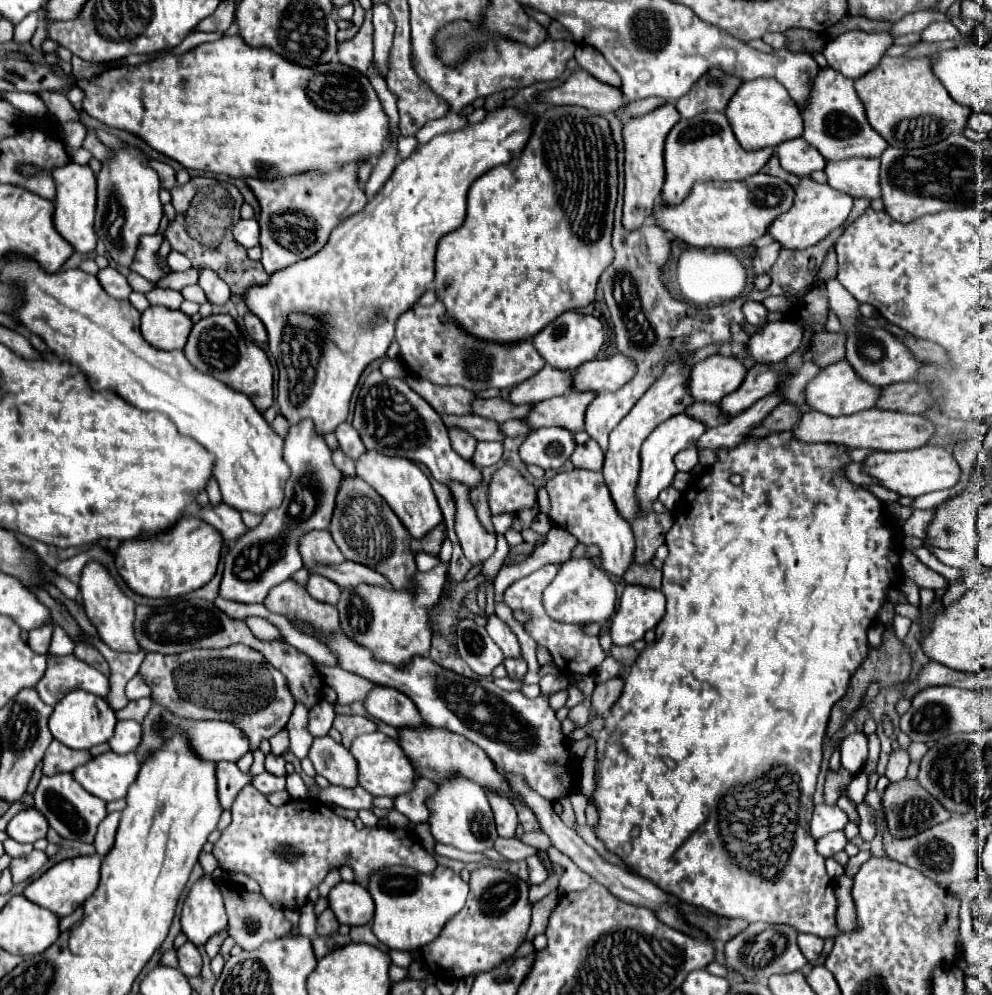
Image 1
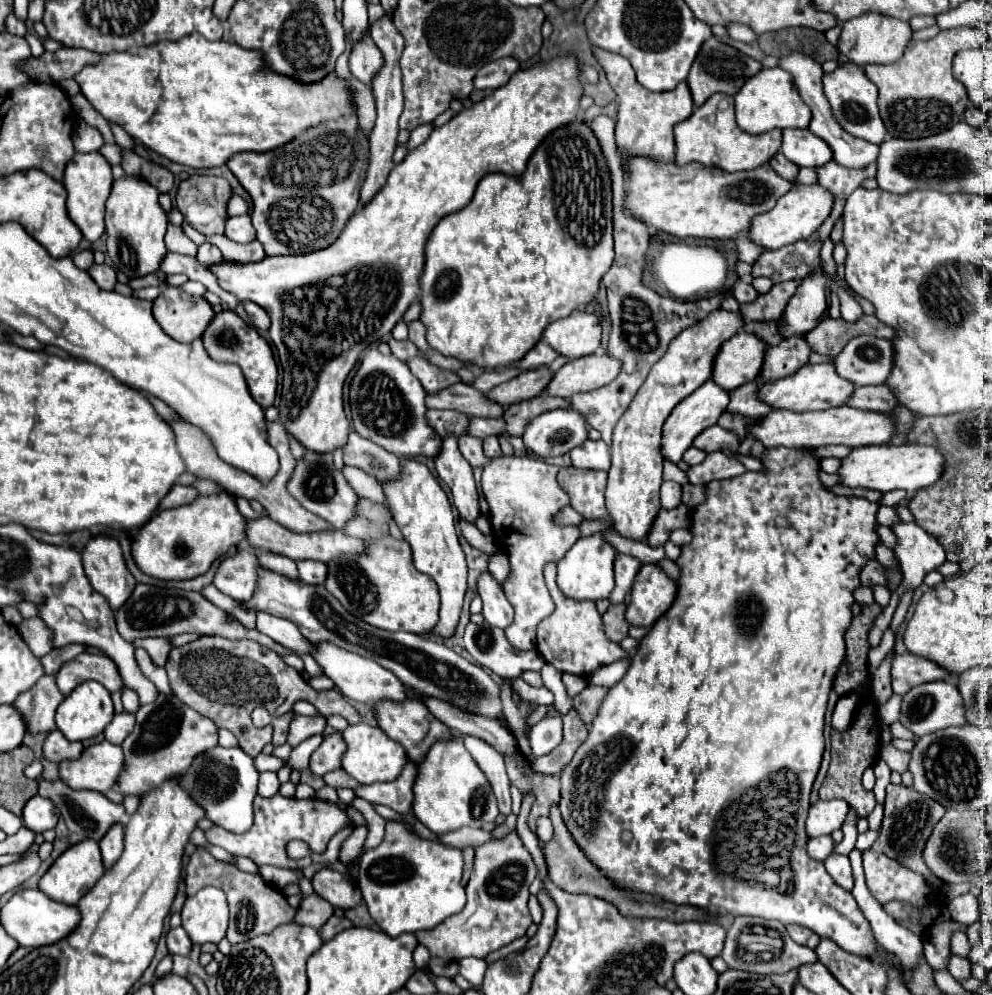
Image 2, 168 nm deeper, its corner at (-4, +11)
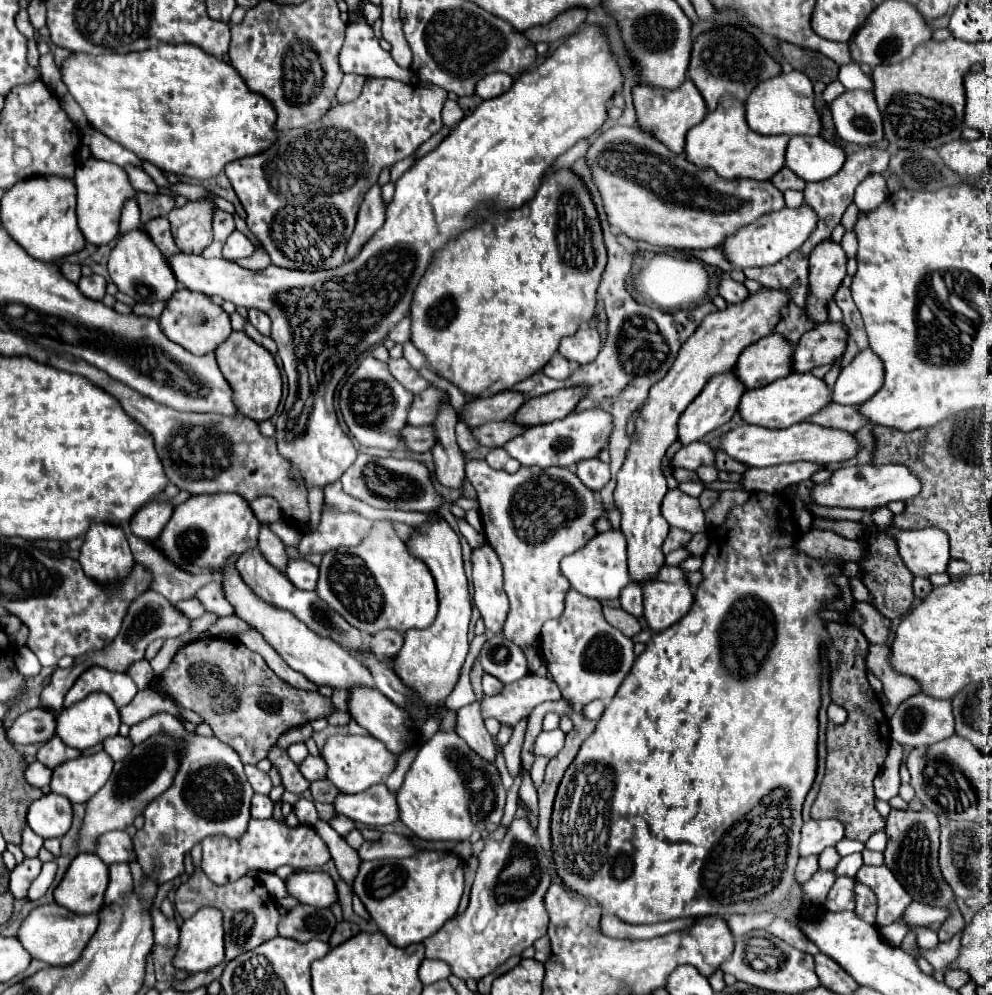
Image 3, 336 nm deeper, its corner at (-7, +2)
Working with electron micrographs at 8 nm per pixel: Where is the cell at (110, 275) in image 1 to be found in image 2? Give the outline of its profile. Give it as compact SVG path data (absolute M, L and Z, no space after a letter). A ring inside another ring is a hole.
M93 264L87 272L103 290L113 290L113 286L117 284L117 272L109 264Z

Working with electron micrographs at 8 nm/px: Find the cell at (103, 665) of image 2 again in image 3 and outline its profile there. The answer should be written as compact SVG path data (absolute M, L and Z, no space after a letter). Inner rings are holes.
M92 665L76 679L72 689L66 693L64 707L74 705L76 701L84 699L92 691L102 691L102 693L110 695L112 701L116 703L116 707L120 709L120 707L128 705L134 699L138 689L136 689L136 683L128 675L108 671L100 665Z

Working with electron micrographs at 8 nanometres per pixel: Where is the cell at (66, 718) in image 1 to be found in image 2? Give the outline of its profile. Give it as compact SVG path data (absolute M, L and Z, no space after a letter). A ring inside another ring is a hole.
M97 682L79 684L57 708L55 726L67 740L95 738L113 720L111 694Z

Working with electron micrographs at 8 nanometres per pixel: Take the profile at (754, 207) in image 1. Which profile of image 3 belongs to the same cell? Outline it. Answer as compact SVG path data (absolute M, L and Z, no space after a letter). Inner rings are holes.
M612 127L608 131L604 131L588 149L588 165L592 167L592 175L596 179L596 185L604 197L604 207L606 207L606 213L608 213L608 221L614 229L618 229L620 233L632 237L632 239L638 239L638 241L646 241L646 243L652 243L652 245L658 245L658 247L674 247L674 249L710 249L710 247L720 247L724 243L724 239L730 235L730 233L736 233L740 227L748 225L750 221L756 221L760 219L762 215L768 215L772 211L778 211L784 207L784 195L782 191L778 191L770 181L756 181L756 179L732 179L732 181L724 181L720 179L714 171L700 171L698 167L694 167L692 163L686 161L686 155L674 155L672 151L668 151L662 143L658 143L652 135L648 133L642 133L640 129L636 127Z

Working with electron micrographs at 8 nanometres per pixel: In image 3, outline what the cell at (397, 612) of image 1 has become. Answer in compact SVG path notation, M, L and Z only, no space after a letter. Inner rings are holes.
M376 521L368 537L356 547L340 547L328 551L320 563L316 593L350 625L368 635L376 635L382 629L396 629L398 633L406 633L408 629L426 629L432 625L438 613L438 591L434 577L422 561L414 559L408 553L406 545L398 539L390 521Z

